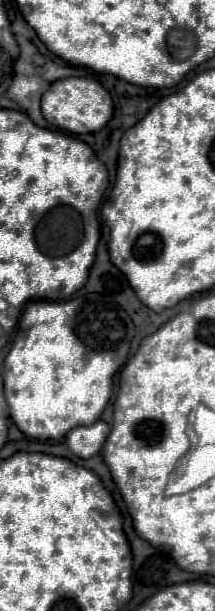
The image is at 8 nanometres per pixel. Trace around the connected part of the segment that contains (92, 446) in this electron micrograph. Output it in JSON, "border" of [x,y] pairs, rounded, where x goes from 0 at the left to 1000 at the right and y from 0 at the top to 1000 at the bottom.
{"border":[[[451,689],[433,696],[340,702],[330,709],[312,709],[312,732],[330,735],[340,745],[377,751],[414,751],[470,738],[507,705],[516,702],[488,689]]]}

